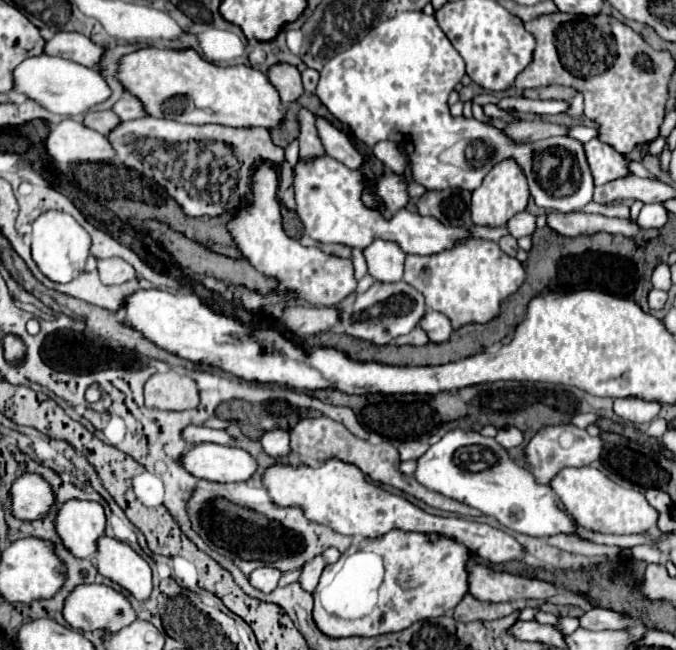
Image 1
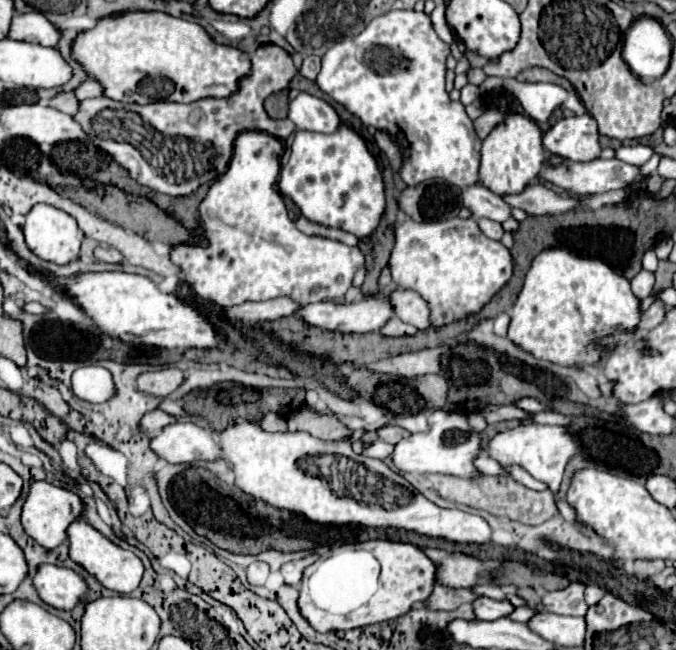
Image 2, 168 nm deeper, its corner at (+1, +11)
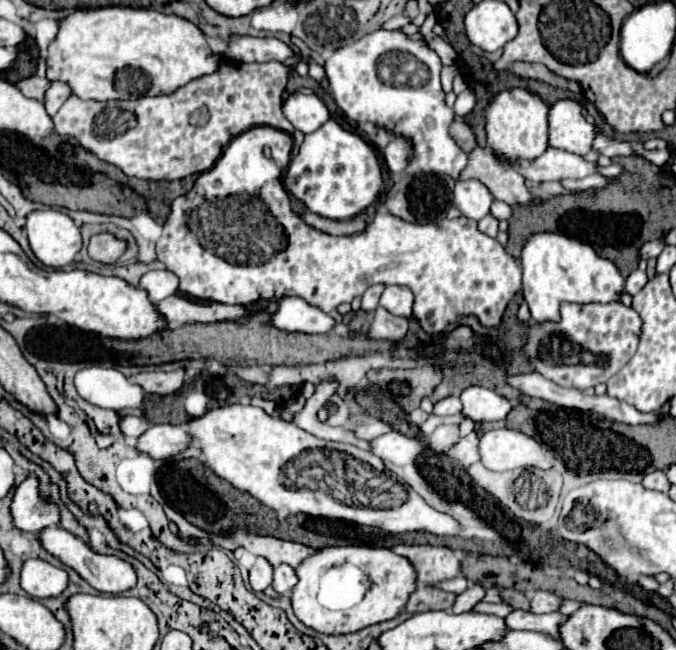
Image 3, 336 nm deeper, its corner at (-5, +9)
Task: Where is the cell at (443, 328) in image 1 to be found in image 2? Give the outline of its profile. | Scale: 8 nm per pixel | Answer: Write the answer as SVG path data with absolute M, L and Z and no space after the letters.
M396 290L392 292L390 298L396 316L408 324L414 324L418 330L426 330L432 326L430 322L430 312L428 312L428 302L412 290Z

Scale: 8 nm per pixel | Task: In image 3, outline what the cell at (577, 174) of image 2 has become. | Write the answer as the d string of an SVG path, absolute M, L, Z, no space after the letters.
M548 148L538 158L526 162L516 160L510 164L518 174L522 174L528 182L540 184L546 180L562 180L562 178L584 178L588 174L596 174L598 166L596 162L586 162L576 154Z

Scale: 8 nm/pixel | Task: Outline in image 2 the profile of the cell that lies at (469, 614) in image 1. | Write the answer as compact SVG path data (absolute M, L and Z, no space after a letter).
M442 584L434 586L432 596L428 598L428 606L434 610L456 610L460 604L476 600L476 592L468 588L444 588Z

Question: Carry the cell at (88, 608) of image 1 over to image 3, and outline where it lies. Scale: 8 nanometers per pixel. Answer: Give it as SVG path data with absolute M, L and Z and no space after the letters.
M26 560L20 570L20 586L32 598L58 596L68 584L68 574L44 560Z

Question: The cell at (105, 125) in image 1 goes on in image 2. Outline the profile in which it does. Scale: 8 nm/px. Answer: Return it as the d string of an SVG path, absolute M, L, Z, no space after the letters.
M62 92L58 94L54 100L52 100L52 106L56 106L58 110L70 114L70 116L76 116L78 112L78 98L74 92Z

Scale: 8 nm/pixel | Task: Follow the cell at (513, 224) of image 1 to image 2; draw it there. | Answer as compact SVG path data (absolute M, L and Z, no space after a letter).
M480 184L466 188L462 192L462 200L464 200L464 206L472 210L476 220L478 218L490 218L496 222L506 222L512 216L510 204Z

